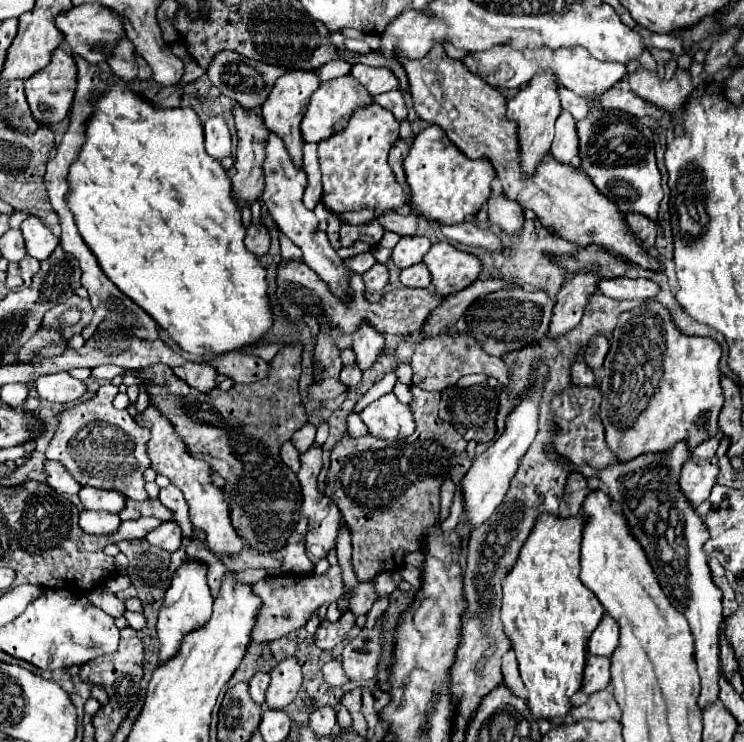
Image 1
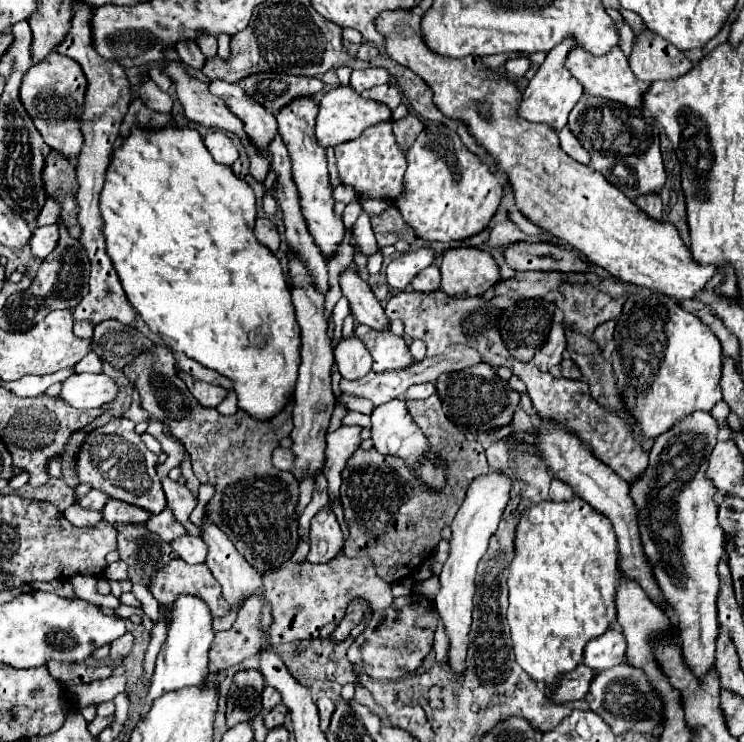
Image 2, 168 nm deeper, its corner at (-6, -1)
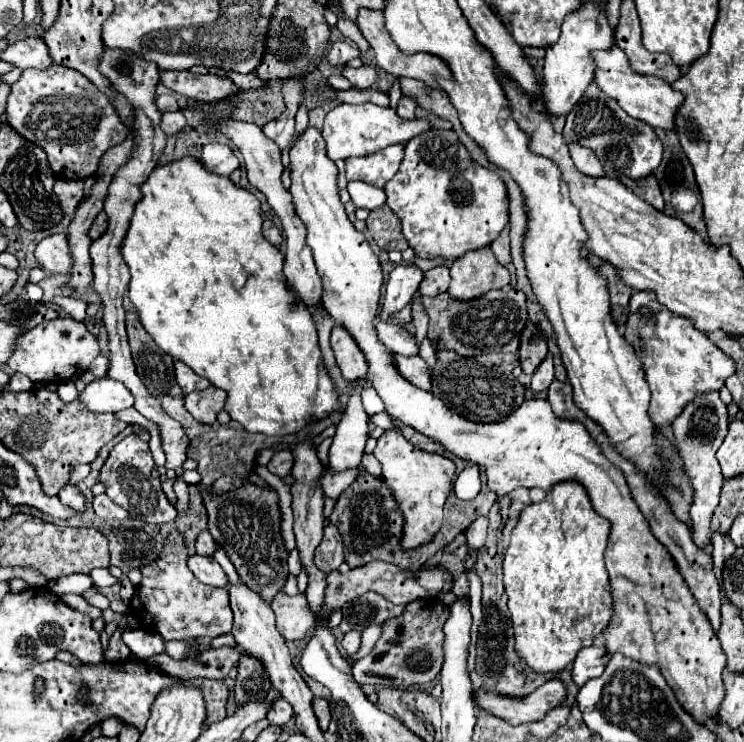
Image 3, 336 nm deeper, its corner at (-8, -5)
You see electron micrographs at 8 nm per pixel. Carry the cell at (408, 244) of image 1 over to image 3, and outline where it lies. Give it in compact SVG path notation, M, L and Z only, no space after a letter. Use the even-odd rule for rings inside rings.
M402 263L392 269L386 283L386 295L382 301L382 313L380 313L382 321L388 321L388 317L402 311L410 303L410 299L418 291L422 275L424 273L410 263Z

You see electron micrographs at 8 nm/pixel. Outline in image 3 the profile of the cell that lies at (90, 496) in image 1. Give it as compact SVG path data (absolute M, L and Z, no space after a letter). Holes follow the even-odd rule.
M66 483L66 485L58 491L58 497L60 497L60 501L62 501L64 505L72 507L74 511L84 511L84 507L86 507L84 495L82 495L82 493L78 491L78 487L72 485L72 483Z

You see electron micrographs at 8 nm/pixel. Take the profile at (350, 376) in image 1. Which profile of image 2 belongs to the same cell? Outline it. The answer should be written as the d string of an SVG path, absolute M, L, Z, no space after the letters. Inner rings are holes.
M358 337L342 339L334 349L334 357L344 379L362 379L372 367L372 357Z

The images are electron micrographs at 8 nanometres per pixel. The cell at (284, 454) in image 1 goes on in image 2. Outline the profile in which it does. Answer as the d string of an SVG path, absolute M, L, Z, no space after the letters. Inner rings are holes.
M278 447L278 449L274 451L272 463L274 463L274 467L278 467L278 469L290 471L290 467L294 467L294 455L292 455L292 451L286 449L286 447Z

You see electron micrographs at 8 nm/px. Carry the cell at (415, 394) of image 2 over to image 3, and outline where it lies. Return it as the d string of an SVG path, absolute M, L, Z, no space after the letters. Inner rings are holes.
M425 337L424 341L422 341L422 345L420 345L420 357L422 357L424 361L428 361L430 367L436 363L436 351L434 351L434 347L430 345L428 337Z

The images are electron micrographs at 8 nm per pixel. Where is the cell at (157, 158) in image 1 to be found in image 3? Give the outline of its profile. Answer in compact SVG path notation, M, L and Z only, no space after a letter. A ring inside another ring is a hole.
M184 157L170 165L156 167L152 171L152 175L148 177L148 181L140 189L144 193L144 199L140 203L136 203L136 211L134 211L126 241L122 245L122 257L126 259L126 263L130 267L130 275L132 275L130 291L128 291L130 299L140 315L144 329L152 335L152 339L158 343L158 347L162 351L166 351L168 355L172 355L174 359L186 363L200 377L206 377L214 387L224 389L228 395L224 411L230 415L230 419L238 421L244 427L244 431L248 431L248 433L264 433L270 437L282 437L282 435L298 433L308 423L322 421L322 419L330 417L334 411L344 411L346 407L338 401L336 385L324 367L314 319L312 319L310 311L306 309L306 305L290 291L288 281L284 277L284 271L282 271L284 253L278 247L270 245L260 233L260 227L262 227L260 201L250 191L236 187L228 177L218 177L214 173L204 171L202 163L196 161L194 157Z

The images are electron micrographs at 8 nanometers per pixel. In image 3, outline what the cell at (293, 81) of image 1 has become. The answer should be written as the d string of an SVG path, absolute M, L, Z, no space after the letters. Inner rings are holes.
M308 127L300 139L290 149L290 167L292 167L292 185L290 193L294 197L294 207L300 219L304 221L308 229L308 247L314 251L314 261L318 267L318 275L322 279L322 305L324 309L342 323L342 327L354 337L358 343L360 351L364 353L368 361L368 375L366 379L370 385L376 389L380 399L386 405L388 415L398 419L402 425L408 425L416 429L418 433L434 439L440 443L446 451L452 455L474 463L482 467L488 475L490 489L498 495L504 497L510 491L518 487L540 487L540 489L550 489L560 481L580 481L588 495L590 501L596 509L598 515L610 521L610 537L608 537L608 547L606 547L606 569L610 575L610 585L612 585L612 597L614 597L614 615L606 627L604 635L604 645L610 653L622 653L626 657L632 657L644 665L658 665L662 669L662 675L666 683L674 689L680 705L700 723L714 725L714 717L718 715L720 701L724 697L724 685L722 685L722 669L726 667L726 655L720 647L720 641L716 639L714 629L708 623L708 617L700 611L692 591L688 589L686 581L678 573L678 567L666 547L652 535L648 521L640 513L636 501L632 499L632 493L626 485L624 473L602 455L598 443L588 435L588 429L580 421L570 421L570 419L560 419L554 415L550 403L546 399L526 399L518 411L508 415L508 419L498 421L498 423L472 423L456 411L448 409L442 399L436 399L430 391L418 389L412 383L408 383L400 373L394 363L392 351L384 347L376 335L376 315L378 315L378 305L380 305L380 289L382 289L382 267L378 263L376 253L368 245L366 237L356 231L356 227L350 223L346 217L344 205L338 195L338 171L332 159L326 155L326 143L316 127Z

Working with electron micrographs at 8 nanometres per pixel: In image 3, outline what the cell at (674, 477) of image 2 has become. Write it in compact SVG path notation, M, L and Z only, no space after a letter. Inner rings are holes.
M718 391L700 393L700 395L696 395L696 399L692 399L692 403L688 403L688 407L684 407L680 417L674 419L672 429L674 429L674 439L676 439L674 447L678 449L680 457L684 459L686 471L694 485L694 503L690 507L690 517L692 517L692 525L694 525L692 539L698 547L708 547L710 539L712 539L710 519L718 505L718 495L720 495L722 483L724 483L724 477L722 477L722 471L720 471L720 465L716 459L716 451L722 445L726 431L728 431L726 403L720 399Z

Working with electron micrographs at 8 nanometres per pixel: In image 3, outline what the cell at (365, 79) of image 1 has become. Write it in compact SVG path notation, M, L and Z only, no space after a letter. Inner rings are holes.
M348 65L342 67L342 75L356 87L356 89L370 89L374 83L376 83L376 69L374 67L358 67L358 69L352 69Z

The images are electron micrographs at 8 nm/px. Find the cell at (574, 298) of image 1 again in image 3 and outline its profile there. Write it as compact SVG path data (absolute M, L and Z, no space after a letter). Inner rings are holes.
M546 357L546 359L540 363L540 367L536 369L536 373L532 375L530 389L532 389L534 393L542 393L542 391L546 391L546 389L550 387L552 379L554 379L554 365L552 365L552 357Z

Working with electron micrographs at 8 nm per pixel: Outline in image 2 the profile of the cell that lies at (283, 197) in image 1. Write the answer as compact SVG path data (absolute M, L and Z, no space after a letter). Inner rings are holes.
M348 267L340 273L340 287L342 287L342 295L348 299L350 303L350 313L358 323L364 323L372 329L388 329L388 321L384 315L384 309L380 305L380 301L374 297L372 287L360 279L360 275Z

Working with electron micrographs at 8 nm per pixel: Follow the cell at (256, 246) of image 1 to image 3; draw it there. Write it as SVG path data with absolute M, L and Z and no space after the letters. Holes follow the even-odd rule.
M270 219L264 221L264 225L262 225L262 235L264 235L272 245L280 247L280 243L282 243L282 233L280 233L280 229L278 229Z

